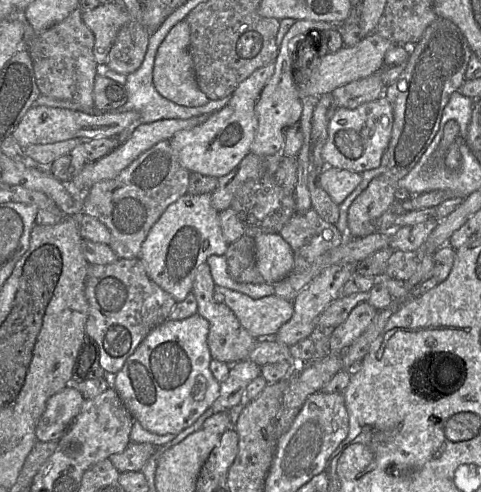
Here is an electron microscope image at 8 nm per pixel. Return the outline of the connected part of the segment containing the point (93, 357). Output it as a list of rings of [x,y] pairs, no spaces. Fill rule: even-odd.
[[[85,337],[76,355],[72,369],[74,384],[103,378],[105,373],[106,371],[99,363],[99,348],[97,343],[90,337]]]

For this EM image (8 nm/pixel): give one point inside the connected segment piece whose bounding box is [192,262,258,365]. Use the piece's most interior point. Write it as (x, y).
(228, 341)

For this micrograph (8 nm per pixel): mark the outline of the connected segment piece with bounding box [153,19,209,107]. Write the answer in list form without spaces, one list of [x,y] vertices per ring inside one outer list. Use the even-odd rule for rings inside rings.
[[[184,19],[171,28],[157,50],[153,69],[153,84],[164,98],[181,106],[198,107],[205,105],[209,98],[197,84],[189,45],[190,28]]]

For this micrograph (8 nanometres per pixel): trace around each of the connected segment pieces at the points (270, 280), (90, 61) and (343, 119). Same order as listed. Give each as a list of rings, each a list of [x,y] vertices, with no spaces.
[[[279,233],[260,234],[254,240],[256,265],[267,284],[275,284],[291,273],[293,251]]]
[[[76,8],[63,21],[40,32],[27,43],[27,50],[33,60],[34,75],[42,95],[54,99],[68,100],[78,105],[79,110],[94,112],[94,83],[98,64],[93,54],[94,34],[82,20],[83,10]]]
[[[385,93],[354,109],[337,108],[328,124],[328,137],[322,149],[324,163],[359,173],[378,168],[392,136],[393,122],[392,105]]]

